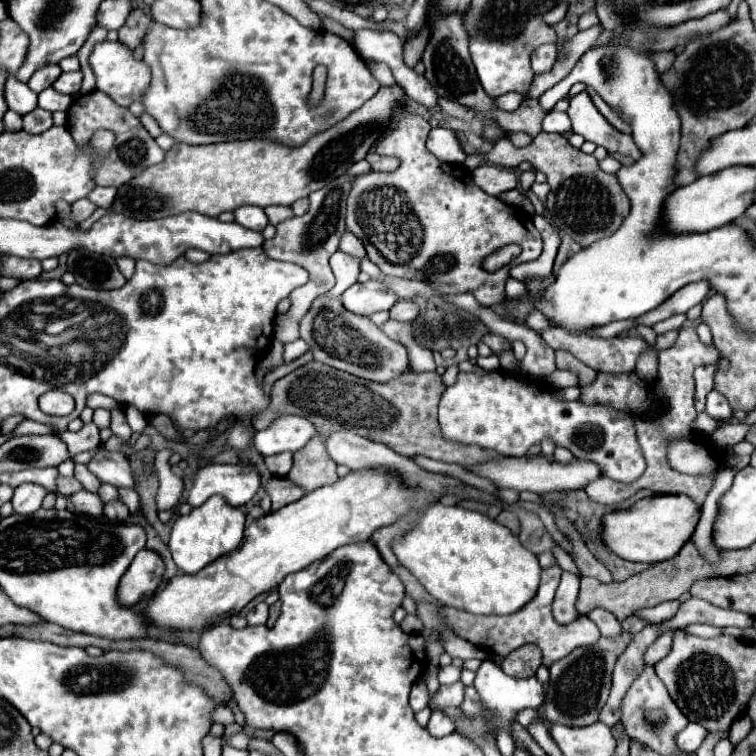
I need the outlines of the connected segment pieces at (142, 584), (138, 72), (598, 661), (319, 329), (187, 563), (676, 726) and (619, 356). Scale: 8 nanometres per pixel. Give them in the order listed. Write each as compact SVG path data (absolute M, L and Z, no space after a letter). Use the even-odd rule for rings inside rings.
M142 549L118 587L118 603L124 607L134 607L140 599L148 599L154 595L164 575L164 561L158 553L150 549Z
M118 41L96 43L88 57L88 65L96 77L96 89L110 95L110 99L120 107L128 107L132 101L140 101L142 91L150 83L150 67L146 67L144 61L136 61L132 57L132 51Z
M630 633L622 639L602 639L594 647L578 647L564 659L550 665L550 683L546 687L544 717L550 723L560 723L568 727L586 727L598 721L602 707L606 705L612 681L612 669L618 655L630 643Z
M318 297L300 321L300 337L310 345L316 361L362 379L386 383L408 367L406 347L392 341L368 317L346 311L340 299Z
M216 495L210 497L204 505L192 509L190 515L178 515L172 533L170 533L170 551L174 557L174 563L188 575L198 573L212 561L216 561L222 555L228 555L234 551L244 537L244 513L238 507L226 505L226 501Z
M646 665L642 675L634 681L634 685L628 689L628 693L626 693L624 701L622 701L622 723L626 727L626 733L632 739L638 739L638 741L646 743L650 749L660 749L660 755L672 755L672 753L678 753L678 747L675 743L676 733L684 729L689 721L682 711L676 707L676 703L670 699L666 687L656 677L654 667ZM648 711L662 711L664 719L660 719L656 723L648 721L646 719Z
M548 327L542 331L542 339L552 347L552 349L564 349L570 351L576 359L586 363L598 373L630 373L634 371L636 359L642 351L648 349L648 343L640 337L614 337L614 339L598 339L590 335L570 335L568 331L560 331L560 327Z

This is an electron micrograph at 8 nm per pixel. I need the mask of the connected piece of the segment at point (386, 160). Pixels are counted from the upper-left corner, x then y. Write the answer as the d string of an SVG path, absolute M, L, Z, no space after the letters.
M370 151L370 155L366 155L366 161L370 163L372 171L394 171L394 169L398 169L396 157L382 157L374 151Z

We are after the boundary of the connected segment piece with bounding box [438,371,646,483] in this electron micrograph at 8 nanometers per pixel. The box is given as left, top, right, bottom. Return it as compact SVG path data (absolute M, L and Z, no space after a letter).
M494 371L488 375L476 373L460 373L458 381L448 387L440 399L440 427L446 439L460 443L476 443L484 449L494 449L508 457L524 457L526 451L540 443L544 437L550 437L556 445L562 445L574 453L576 459L590 459L598 463L606 477L622 483L634 483L646 469L646 461L642 459L642 451L638 451L636 429L630 415L622 411L610 411L610 407L586 407L578 401L558 401L552 397L550 389L544 385L534 385L532 381L524 381L516 373Z

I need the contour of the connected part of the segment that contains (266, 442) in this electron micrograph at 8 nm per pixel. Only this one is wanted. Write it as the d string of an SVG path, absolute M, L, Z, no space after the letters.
M282 415L266 431L254 435L254 447L260 455L278 455L298 451L314 437L314 425L304 417Z

